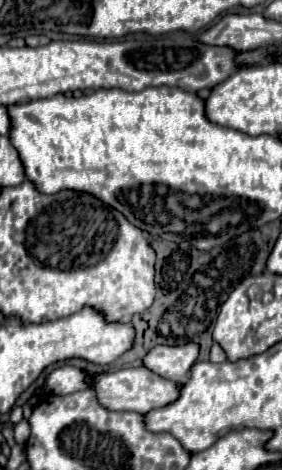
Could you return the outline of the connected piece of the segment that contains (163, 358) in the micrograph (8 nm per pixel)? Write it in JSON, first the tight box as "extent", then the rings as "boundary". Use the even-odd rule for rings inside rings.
{"extent":[143,343,199,381],"boundary":[[[185,343],[185,345],[157,345],[151,349],[143,363],[153,373],[171,379],[171,381],[183,381],[189,369],[195,365],[199,357],[199,345],[197,343]]]}

